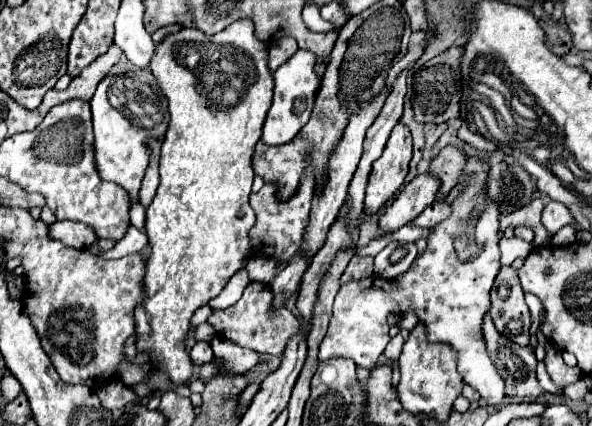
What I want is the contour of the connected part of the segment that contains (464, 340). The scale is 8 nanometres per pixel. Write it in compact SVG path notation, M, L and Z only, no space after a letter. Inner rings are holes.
M470 157L468 159L468 171L476 171L480 165L480 175L474 179L478 185L472 185L456 203L452 205L450 219L438 223L432 227L432 233L428 237L428 247L424 255L408 269L404 279L388 281L380 279L376 275L352 281L340 287L336 301L334 301L334 313L328 325L328 333L320 345L318 359L328 361L336 357L352 359L358 367L372 369L383 354L390 341L387 317L390 313L404 315L410 309L416 309L418 319L428 327L428 339L438 343L448 343L458 351L458 371L464 377L468 385L472 385L484 403L498 407L504 401L504 381L494 369L492 361L488 359L486 345L482 339L480 323L484 313L490 307L490 287L494 277L500 269L500 249L498 249L498 207L484 197L484 179L486 179L486 167L480 159ZM474 207L480 209L480 219L474 227L474 241L480 249L478 257L470 261L458 259L458 253L454 249L454 239L464 233L466 229L466 217L474 211Z

